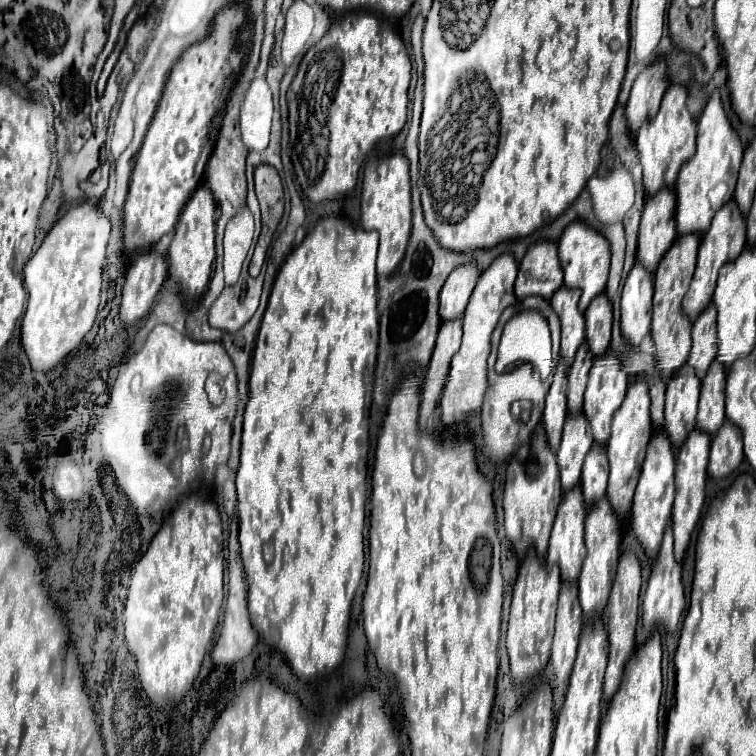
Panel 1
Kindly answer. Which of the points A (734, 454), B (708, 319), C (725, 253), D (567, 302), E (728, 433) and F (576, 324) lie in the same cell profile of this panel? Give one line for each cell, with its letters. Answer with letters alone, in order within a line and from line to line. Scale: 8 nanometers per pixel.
A E
B
C
D F

